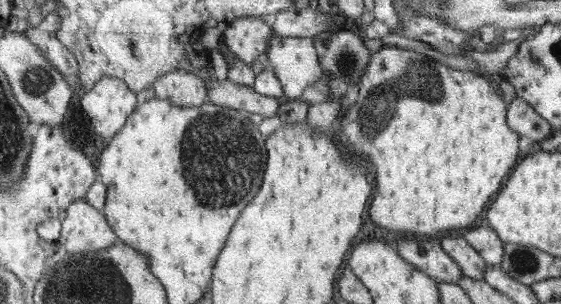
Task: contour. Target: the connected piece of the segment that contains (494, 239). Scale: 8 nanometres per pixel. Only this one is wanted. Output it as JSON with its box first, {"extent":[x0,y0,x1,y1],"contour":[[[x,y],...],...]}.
{"extent":[464,227,505,265],"contour":[[[491,227],[469,229],[464,234],[464,238],[480,252],[488,265],[501,264],[505,253],[505,242]]]}

